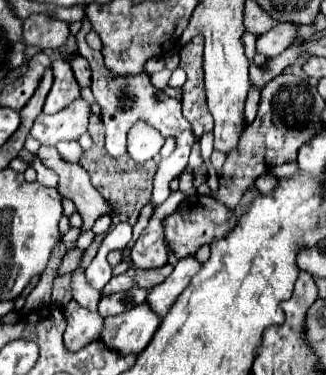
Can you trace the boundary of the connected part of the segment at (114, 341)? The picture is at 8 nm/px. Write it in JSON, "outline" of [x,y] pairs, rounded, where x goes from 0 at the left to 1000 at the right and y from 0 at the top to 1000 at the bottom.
{"outline":[[[426,813],[353,845],[322,845],[310,909],[359,941],[433,941],[482,883],[494,845],[482,845],[457,813]]]}

